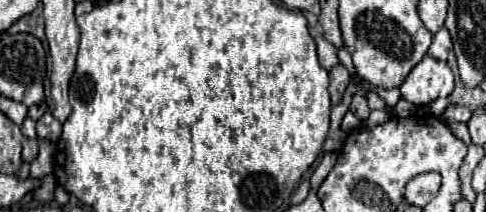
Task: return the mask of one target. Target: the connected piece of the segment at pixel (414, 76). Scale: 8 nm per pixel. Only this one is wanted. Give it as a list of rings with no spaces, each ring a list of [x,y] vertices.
[[[425,55],[401,85],[401,97],[415,105],[427,105],[437,97],[451,95],[453,87],[453,71],[449,65]]]

